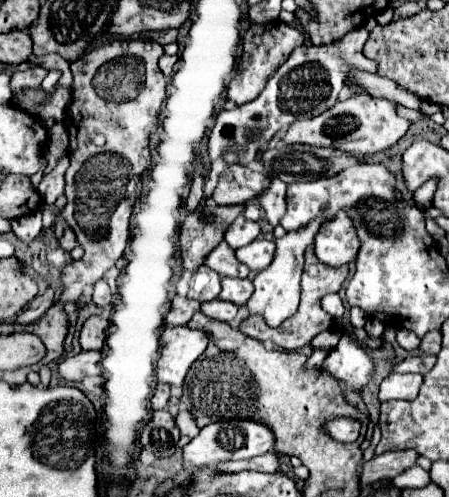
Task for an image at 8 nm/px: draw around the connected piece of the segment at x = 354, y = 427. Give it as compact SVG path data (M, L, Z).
M334 418L326 422L324 430L338 442L354 442L360 435L360 422L352 418Z

